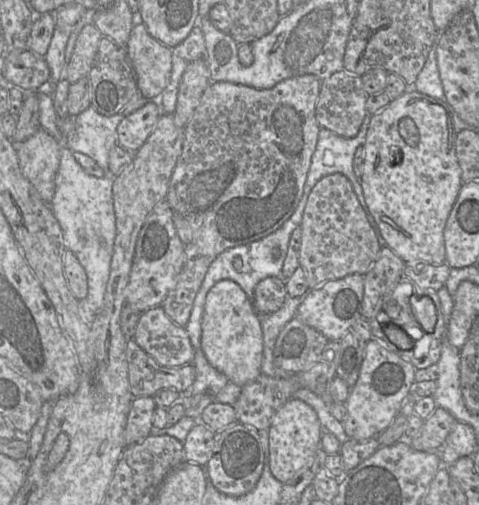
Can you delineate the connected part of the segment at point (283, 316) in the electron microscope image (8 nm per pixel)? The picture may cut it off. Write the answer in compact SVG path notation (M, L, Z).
M288 296L283 306L278 311L267 315L259 315L263 332L263 357L261 371L267 376L279 377L281 375L293 374L280 371L274 365L273 352L279 333L285 325L296 316L301 300L302 298Z

